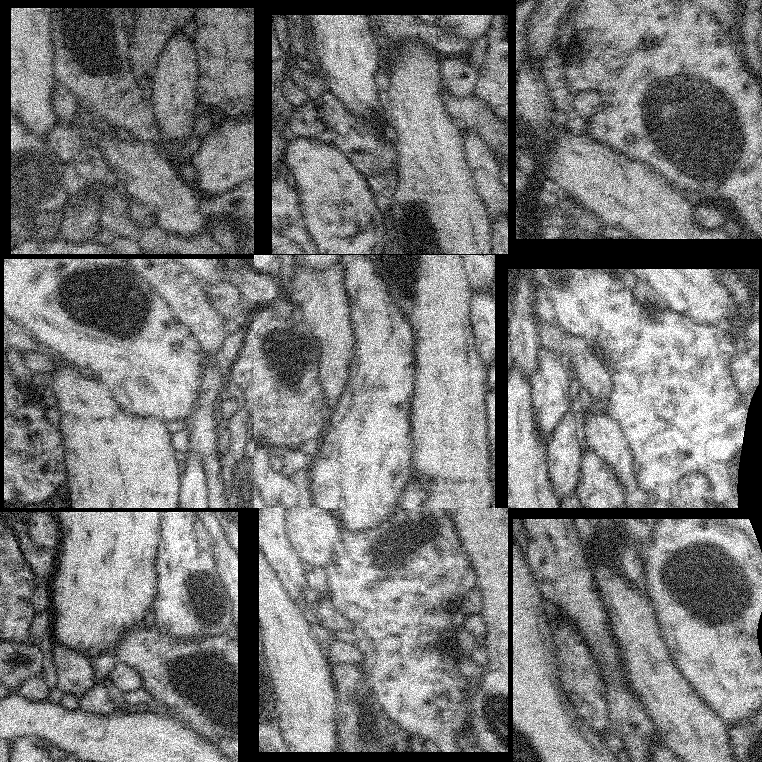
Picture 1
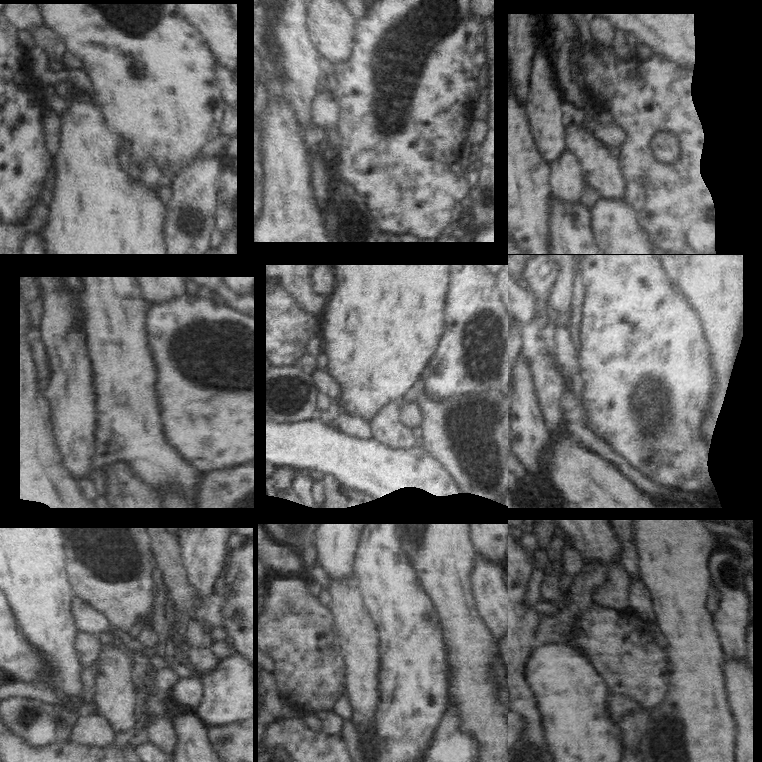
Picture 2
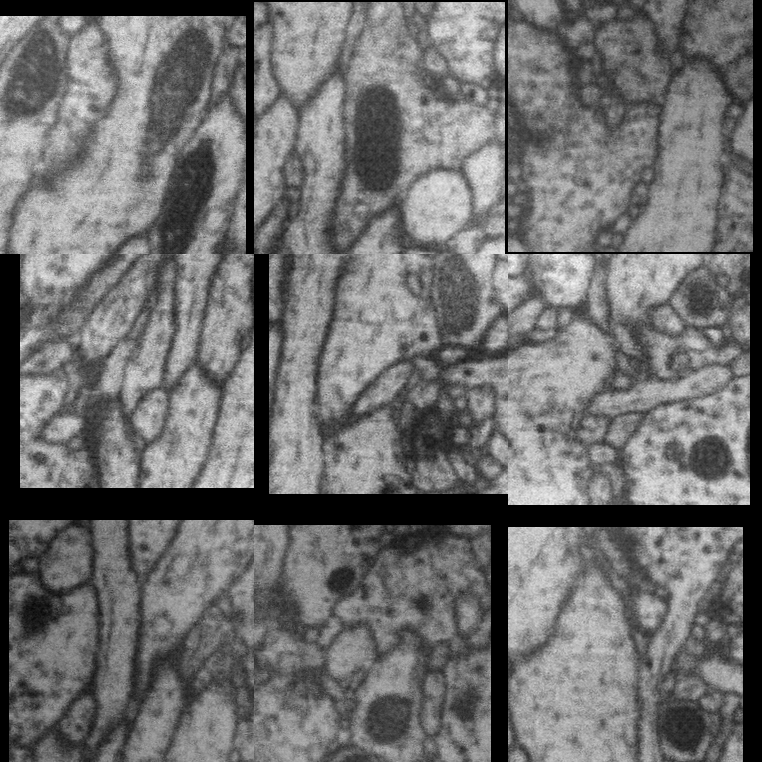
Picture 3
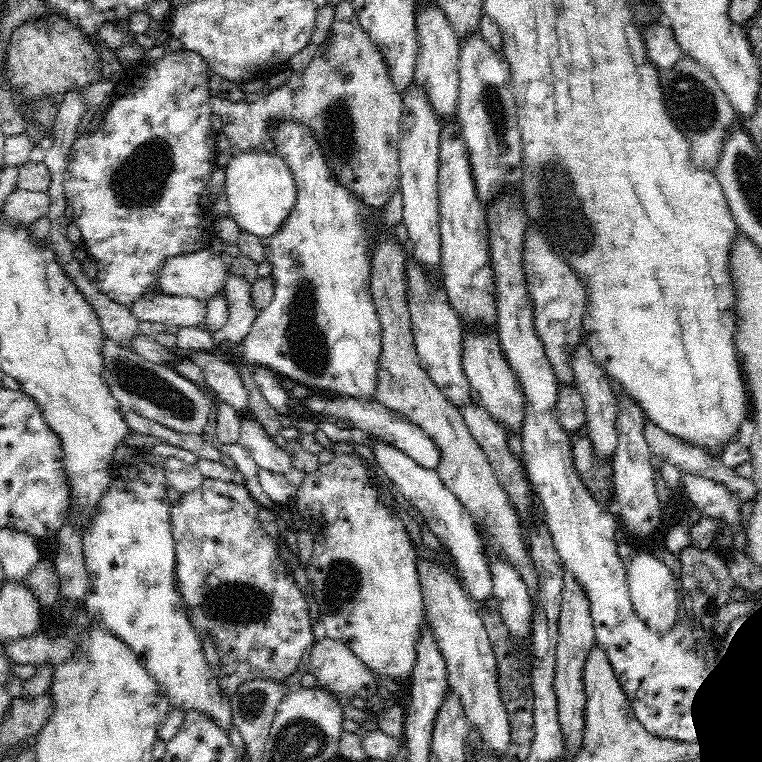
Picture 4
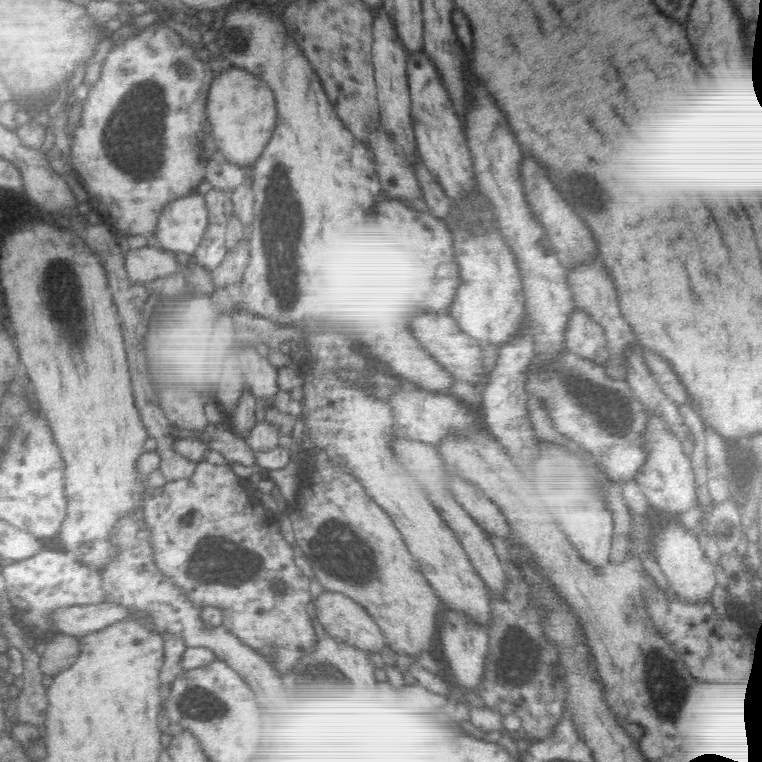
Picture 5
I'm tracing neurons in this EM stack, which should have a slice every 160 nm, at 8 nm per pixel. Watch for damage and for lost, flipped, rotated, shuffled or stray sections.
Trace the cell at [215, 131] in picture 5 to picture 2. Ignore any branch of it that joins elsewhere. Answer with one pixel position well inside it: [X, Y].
[588, 745]

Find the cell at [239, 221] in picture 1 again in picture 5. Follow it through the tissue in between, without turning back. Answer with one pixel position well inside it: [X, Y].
[143, 266]

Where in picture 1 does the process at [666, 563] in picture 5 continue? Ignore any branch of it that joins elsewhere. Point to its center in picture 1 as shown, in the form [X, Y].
[602, 494]

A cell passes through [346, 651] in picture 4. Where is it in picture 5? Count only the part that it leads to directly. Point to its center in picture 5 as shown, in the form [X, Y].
[344, 619]

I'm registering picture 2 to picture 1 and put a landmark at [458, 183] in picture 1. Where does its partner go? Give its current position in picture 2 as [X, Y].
[718, 688]

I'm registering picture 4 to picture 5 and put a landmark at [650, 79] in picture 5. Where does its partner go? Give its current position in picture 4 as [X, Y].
[666, 175]

